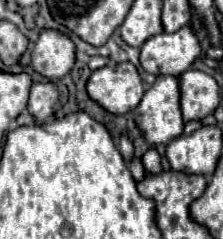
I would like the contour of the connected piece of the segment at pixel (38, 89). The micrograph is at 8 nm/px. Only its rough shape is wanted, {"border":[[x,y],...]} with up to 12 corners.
{"border":[[61,82],[31,86],[29,112],[39,124],[67,102]]}

